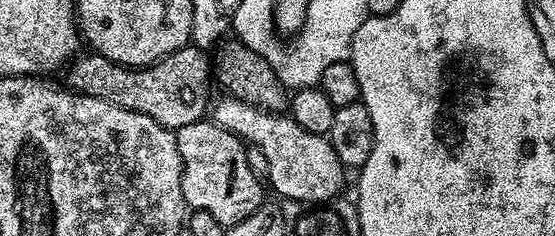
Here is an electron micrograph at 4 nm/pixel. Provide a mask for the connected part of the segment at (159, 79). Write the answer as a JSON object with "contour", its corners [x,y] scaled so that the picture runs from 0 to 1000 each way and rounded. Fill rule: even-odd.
{"contour":[[[350,195],[321,203],[295,254],[285,254],[281,271],[268,271],[263,288],[245,292],[205,271],[187,237],[155,233],[130,250],[119,292],[123,305],[117,356],[126,386],[144,390],[148,407],[182,415],[225,466],[252,475],[276,500],[276,517],[294,542],[310,551],[351,525],[375,470],[373,386],[378,381],[380,356],[384,373],[384,271],[368,208]]]}

